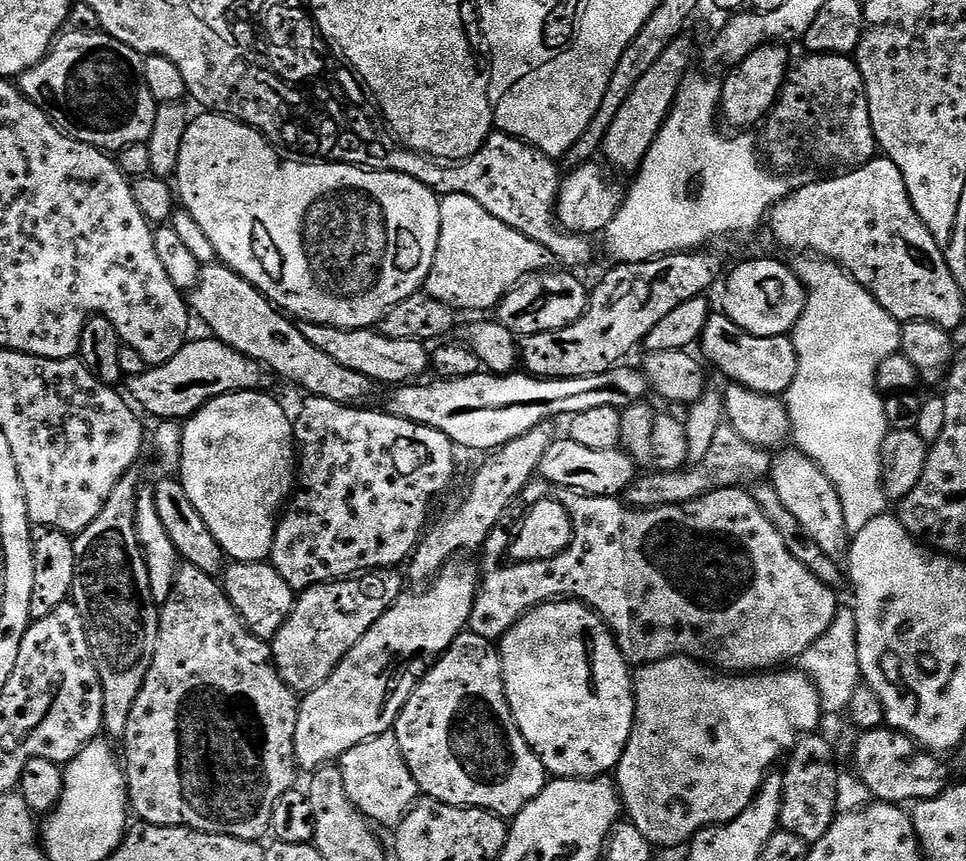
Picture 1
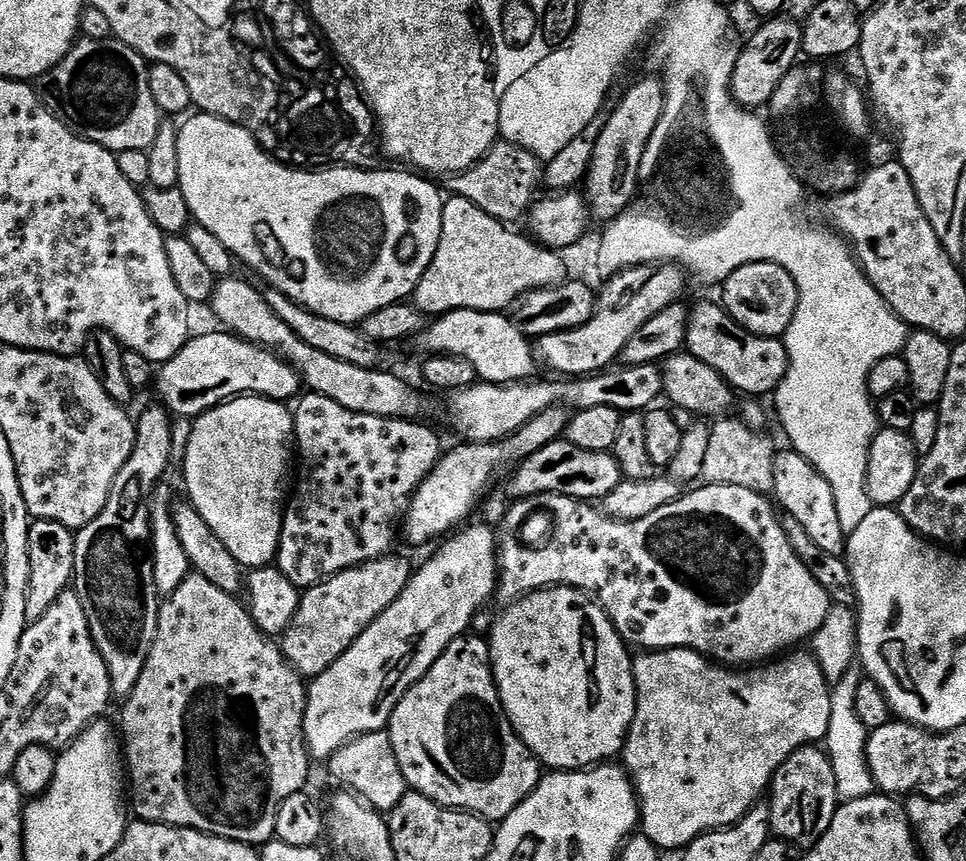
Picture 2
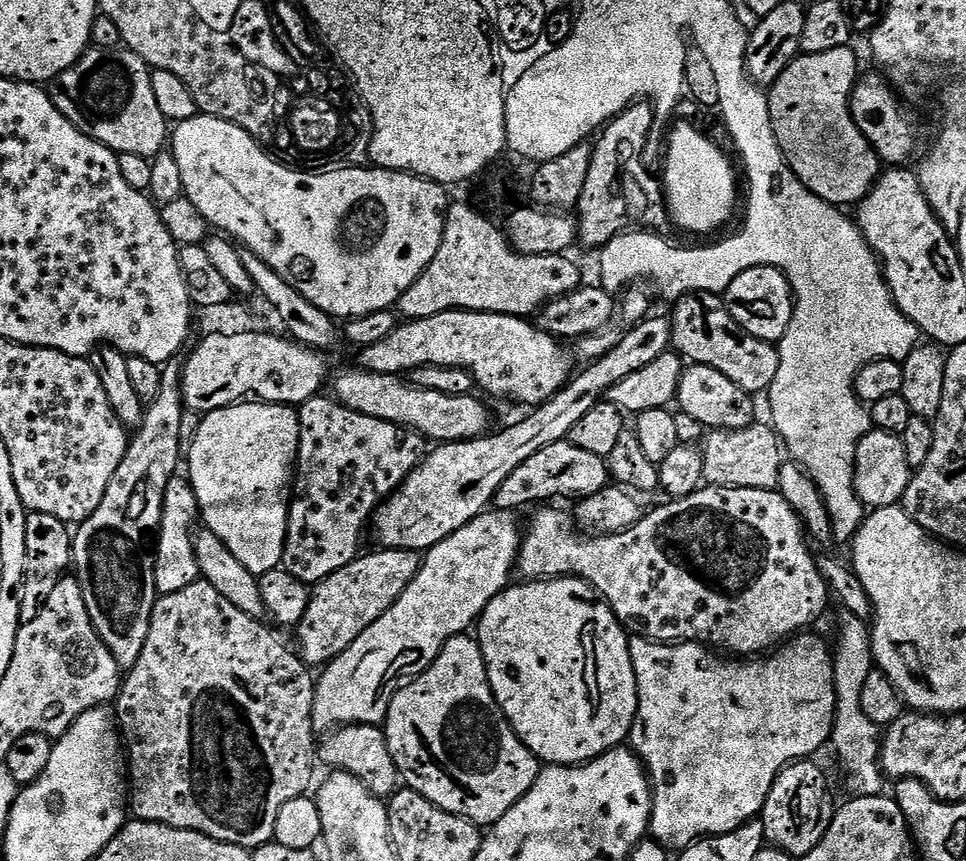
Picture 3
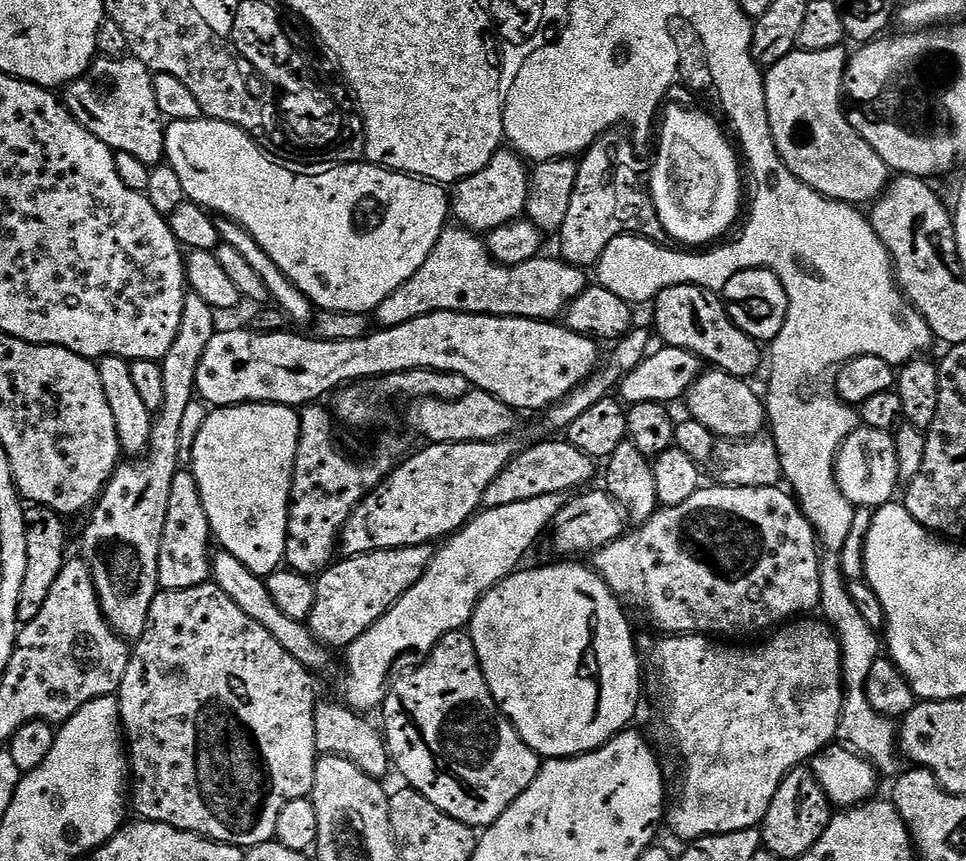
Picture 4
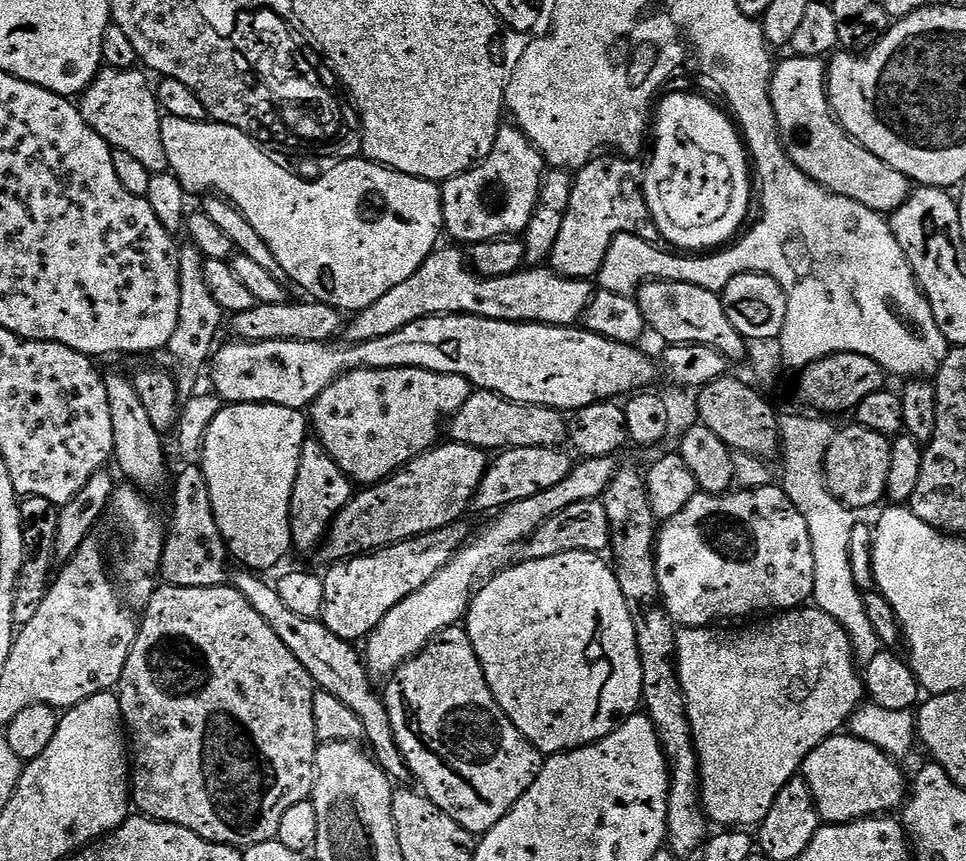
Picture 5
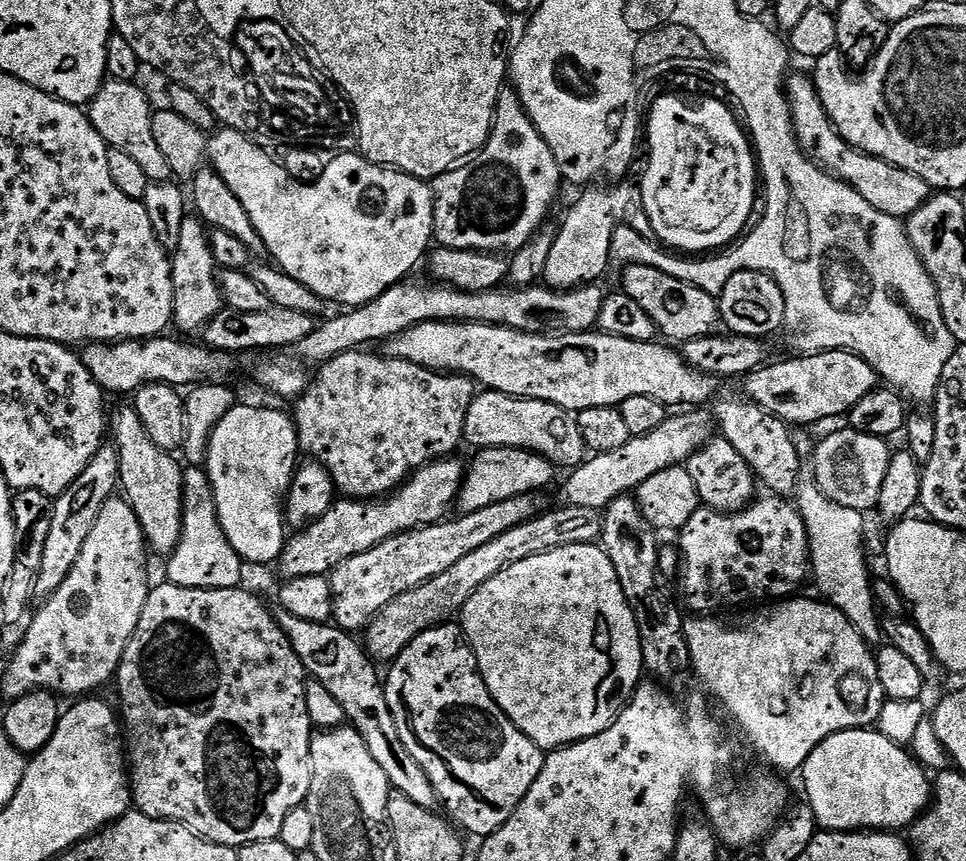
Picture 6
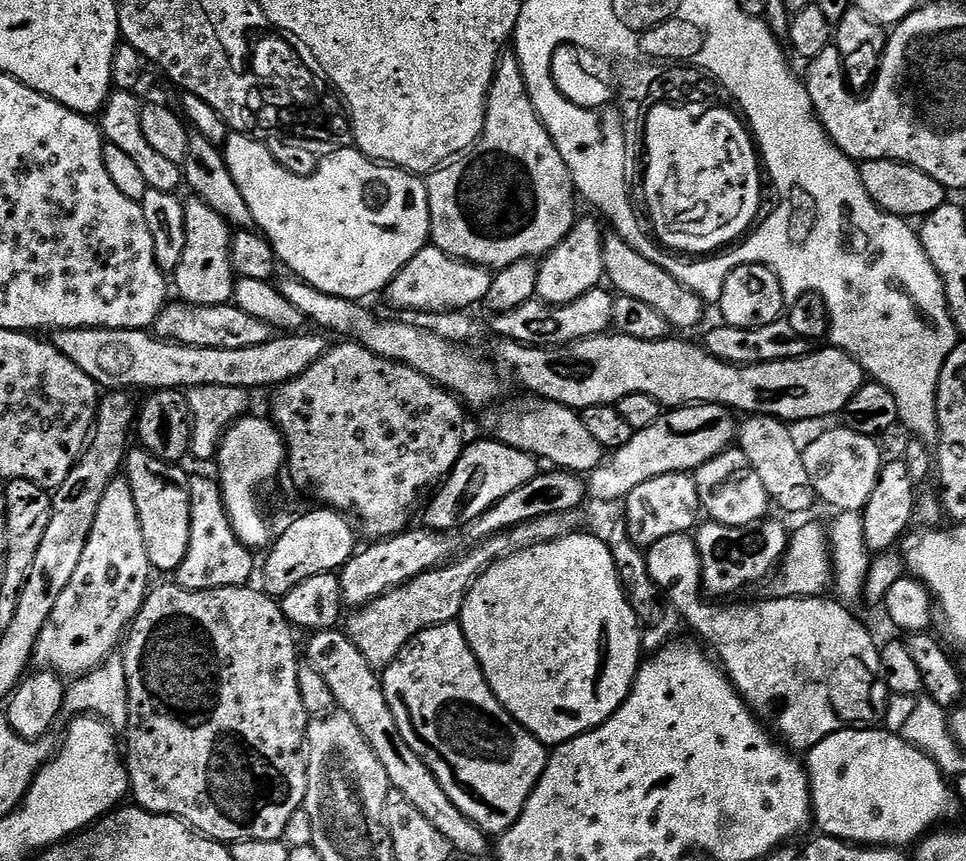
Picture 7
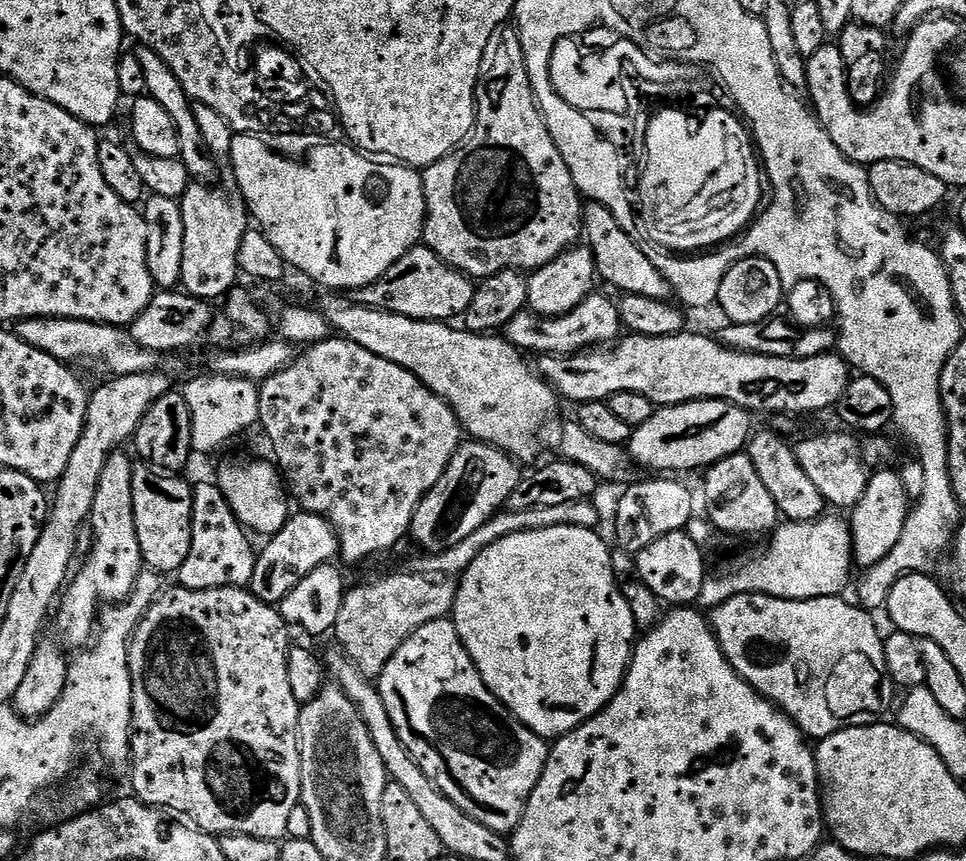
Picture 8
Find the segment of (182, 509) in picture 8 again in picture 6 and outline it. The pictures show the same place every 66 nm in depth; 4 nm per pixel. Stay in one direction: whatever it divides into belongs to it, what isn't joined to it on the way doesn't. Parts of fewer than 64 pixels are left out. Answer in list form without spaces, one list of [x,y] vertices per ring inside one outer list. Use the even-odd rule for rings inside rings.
[[[131,403],[124,404],[113,412],[111,409],[110,436],[111,439],[112,436],[116,439],[114,444],[120,454],[119,487],[134,514],[138,514],[138,522],[144,531],[147,547],[153,553],[156,551],[161,558],[167,558],[178,546],[178,538],[182,538],[184,468],[181,461],[173,453],[163,452],[158,446],[154,446],[154,438],[146,434],[146,426],[142,426],[142,418],[138,418]]]

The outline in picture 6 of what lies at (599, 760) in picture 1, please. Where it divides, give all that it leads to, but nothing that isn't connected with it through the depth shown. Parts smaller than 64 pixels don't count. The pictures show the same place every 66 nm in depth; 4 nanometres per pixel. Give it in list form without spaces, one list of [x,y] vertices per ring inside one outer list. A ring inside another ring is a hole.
[[[599,543],[575,544],[574,546],[558,546],[554,550],[546,550],[542,554],[534,554],[534,558],[522,558],[522,562],[514,562],[514,566],[506,566],[490,582],[483,584],[477,592],[470,594],[468,601],[458,616],[464,630],[464,639],[476,656],[476,665],[480,668],[480,676],[486,682],[494,702],[530,742],[545,750],[565,748],[567,744],[577,744],[580,740],[594,738],[594,734],[602,734],[618,718],[618,714],[628,705],[636,687],[642,682],[644,659],[638,634],[638,622],[634,618],[634,610],[630,610],[630,602],[626,602],[626,594],[622,594],[622,586],[618,582],[618,574],[614,574],[614,562],[606,558]]]

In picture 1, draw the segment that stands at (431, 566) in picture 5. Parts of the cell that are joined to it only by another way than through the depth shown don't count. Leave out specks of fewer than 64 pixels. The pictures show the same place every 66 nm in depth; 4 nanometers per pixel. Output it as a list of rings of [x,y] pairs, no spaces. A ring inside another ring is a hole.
[[[382,568],[374,572],[365,572],[358,576],[350,576],[347,580],[331,580],[328,584],[316,584],[312,588],[303,589],[296,597],[296,604],[286,622],[278,630],[278,634],[270,642],[272,663],[276,672],[284,679],[288,688],[297,694],[313,692],[338,665],[362,642],[362,638],[372,629],[374,622],[394,606],[394,602],[405,591],[406,580],[399,571]]]

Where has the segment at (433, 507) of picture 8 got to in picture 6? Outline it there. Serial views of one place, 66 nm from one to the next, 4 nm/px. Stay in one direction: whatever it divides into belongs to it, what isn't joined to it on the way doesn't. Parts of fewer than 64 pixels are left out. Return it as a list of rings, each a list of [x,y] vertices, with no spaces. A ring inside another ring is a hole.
[[[486,448],[475,455],[472,464],[470,460],[467,465],[464,485],[456,496],[454,508],[461,516],[494,506],[494,502],[506,502],[506,498],[514,498],[518,494],[547,489],[554,473],[554,466],[546,457],[521,448]]]

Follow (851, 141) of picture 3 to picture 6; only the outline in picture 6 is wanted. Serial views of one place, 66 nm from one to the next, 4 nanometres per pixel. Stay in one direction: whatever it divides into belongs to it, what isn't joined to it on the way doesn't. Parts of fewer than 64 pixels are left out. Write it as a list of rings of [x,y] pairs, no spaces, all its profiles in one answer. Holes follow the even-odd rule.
[[[789,75],[786,80],[786,91],[788,105],[792,111],[792,129],[798,146],[809,160],[813,160],[831,176],[843,180],[845,184],[858,190],[858,194],[862,194],[862,198],[866,198],[866,202],[870,202],[870,206],[874,206],[874,210],[882,214],[907,218],[914,214],[914,210],[918,210],[918,206],[925,204],[930,189],[926,182],[922,182],[922,178],[918,178],[918,174],[902,170],[885,160],[868,156],[857,148],[852,148],[841,138],[836,127],[828,121],[826,110],[818,98],[816,81],[811,75]]]

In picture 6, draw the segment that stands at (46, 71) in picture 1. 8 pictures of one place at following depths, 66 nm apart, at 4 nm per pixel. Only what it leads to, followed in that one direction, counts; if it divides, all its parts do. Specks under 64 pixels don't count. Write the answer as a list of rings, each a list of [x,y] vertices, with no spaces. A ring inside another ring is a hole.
[[[105,79],[87,109],[88,119],[92,121],[100,137],[108,143],[109,148],[123,150],[146,173],[146,178],[151,183],[162,184],[171,181],[173,175],[170,162],[166,162],[166,156],[162,154],[158,142],[154,139],[151,119],[147,115],[139,116],[136,112],[128,112],[124,116],[124,104],[144,104],[148,100],[147,94],[138,85],[136,82]]]

